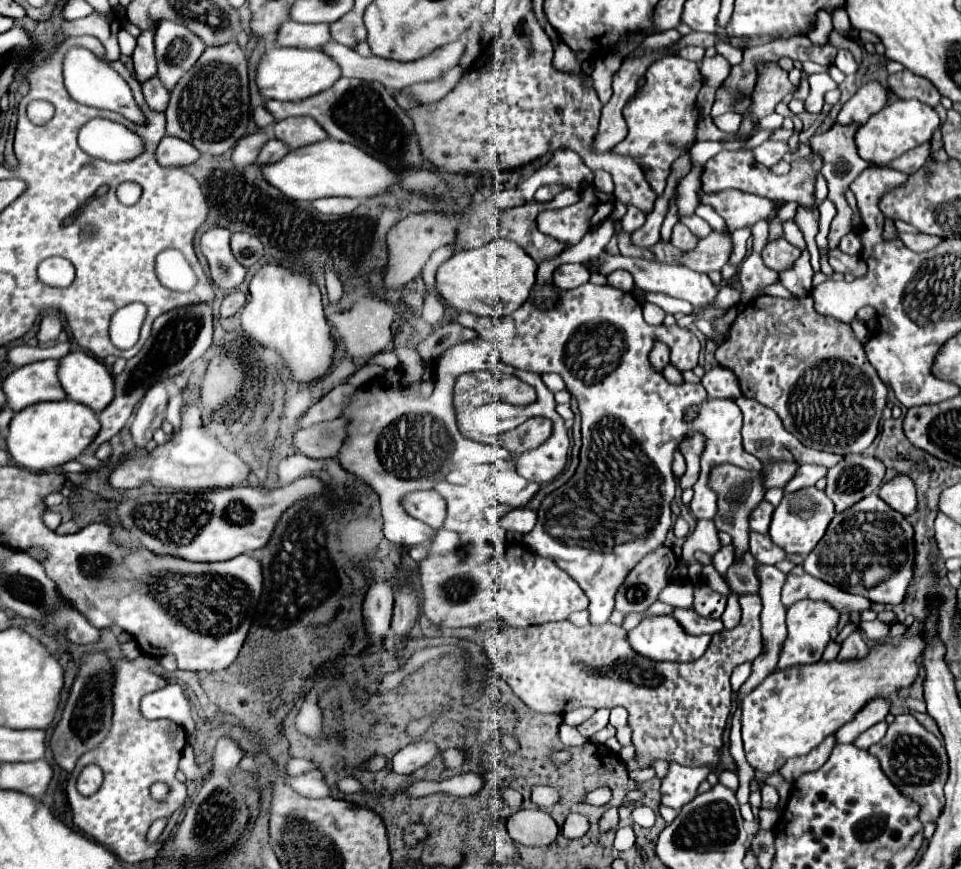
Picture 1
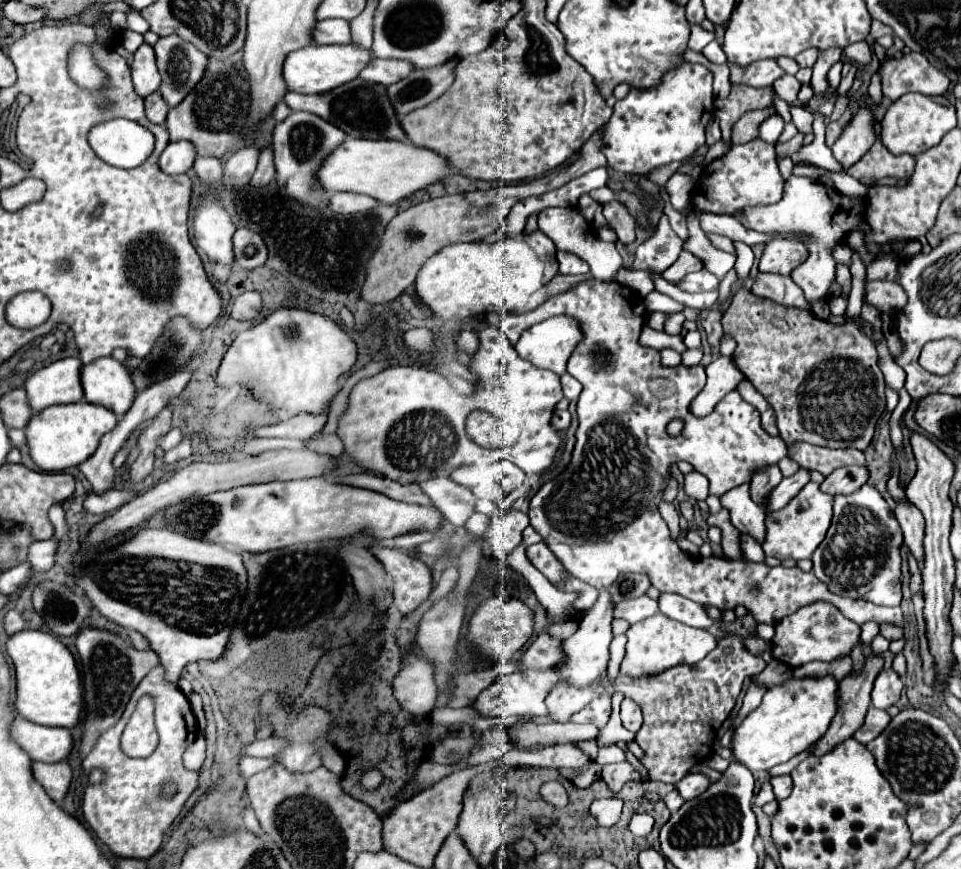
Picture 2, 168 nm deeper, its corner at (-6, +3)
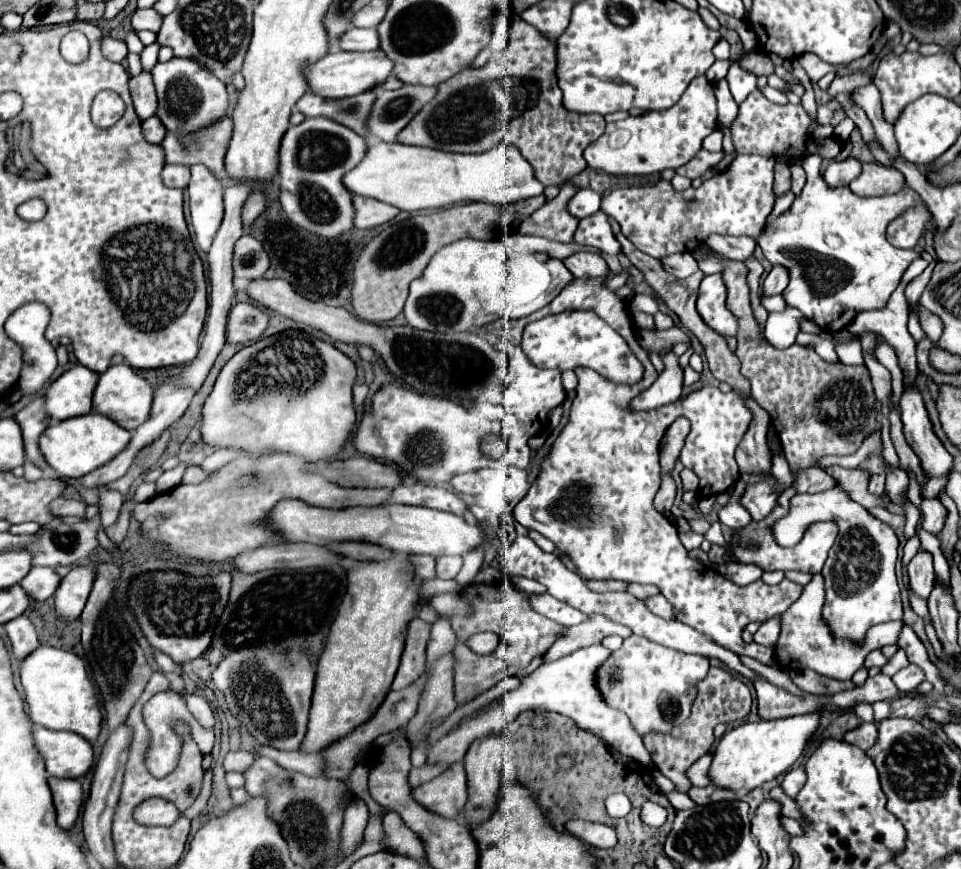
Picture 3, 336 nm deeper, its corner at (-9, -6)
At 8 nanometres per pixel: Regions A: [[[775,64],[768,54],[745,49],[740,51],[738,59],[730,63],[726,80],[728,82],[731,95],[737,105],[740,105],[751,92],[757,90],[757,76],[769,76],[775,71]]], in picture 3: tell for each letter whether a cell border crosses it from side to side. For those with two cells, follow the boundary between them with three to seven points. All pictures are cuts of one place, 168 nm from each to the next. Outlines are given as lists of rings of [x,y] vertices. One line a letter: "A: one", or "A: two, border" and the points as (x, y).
A: two, border (747, 52), (738, 62), (744, 69), (748, 69), (756, 76)

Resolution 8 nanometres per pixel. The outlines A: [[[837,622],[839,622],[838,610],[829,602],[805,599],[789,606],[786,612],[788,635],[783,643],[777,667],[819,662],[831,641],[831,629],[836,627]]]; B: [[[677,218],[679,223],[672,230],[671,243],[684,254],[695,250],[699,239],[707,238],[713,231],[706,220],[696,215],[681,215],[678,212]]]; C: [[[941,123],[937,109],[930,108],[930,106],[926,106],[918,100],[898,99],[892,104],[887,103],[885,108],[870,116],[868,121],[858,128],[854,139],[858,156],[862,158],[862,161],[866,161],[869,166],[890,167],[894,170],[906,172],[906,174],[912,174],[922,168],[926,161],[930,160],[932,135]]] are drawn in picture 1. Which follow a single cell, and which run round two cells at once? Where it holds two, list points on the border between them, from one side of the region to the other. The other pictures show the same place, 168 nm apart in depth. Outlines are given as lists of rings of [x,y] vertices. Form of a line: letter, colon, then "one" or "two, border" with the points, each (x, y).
A: one
B: two, border (679, 223), (684, 224), (698, 239)
C: two, border (930, 141), (924, 141), (907, 149), (889, 166)

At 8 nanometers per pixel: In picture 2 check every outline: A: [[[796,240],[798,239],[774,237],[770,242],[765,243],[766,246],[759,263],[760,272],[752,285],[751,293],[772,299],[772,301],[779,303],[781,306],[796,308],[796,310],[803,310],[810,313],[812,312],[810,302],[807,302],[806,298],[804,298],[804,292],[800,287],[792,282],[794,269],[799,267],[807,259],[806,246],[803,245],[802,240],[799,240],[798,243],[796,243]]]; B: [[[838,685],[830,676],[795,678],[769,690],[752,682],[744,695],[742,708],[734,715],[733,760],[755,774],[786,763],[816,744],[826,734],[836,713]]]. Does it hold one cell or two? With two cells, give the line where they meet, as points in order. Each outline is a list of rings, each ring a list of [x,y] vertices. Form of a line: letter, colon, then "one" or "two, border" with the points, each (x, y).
A: two, border (760, 272), (776, 273), (791, 276)
B: two, border (766, 690), (759, 704), (743, 718), (736, 728)

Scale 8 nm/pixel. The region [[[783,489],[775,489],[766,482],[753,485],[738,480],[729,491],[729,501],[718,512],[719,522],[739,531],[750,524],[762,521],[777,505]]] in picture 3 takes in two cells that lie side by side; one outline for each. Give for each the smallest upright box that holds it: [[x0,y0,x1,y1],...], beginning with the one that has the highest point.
[[718,480,752,531],[741,482,783,521]]

